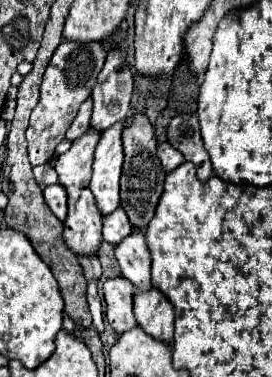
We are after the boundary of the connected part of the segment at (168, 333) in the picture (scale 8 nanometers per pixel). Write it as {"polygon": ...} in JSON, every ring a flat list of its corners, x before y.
{"polygon":[[151,289,149,293,135,293,135,319,137,325,157,341,173,341,175,313,167,297,161,291]]}

